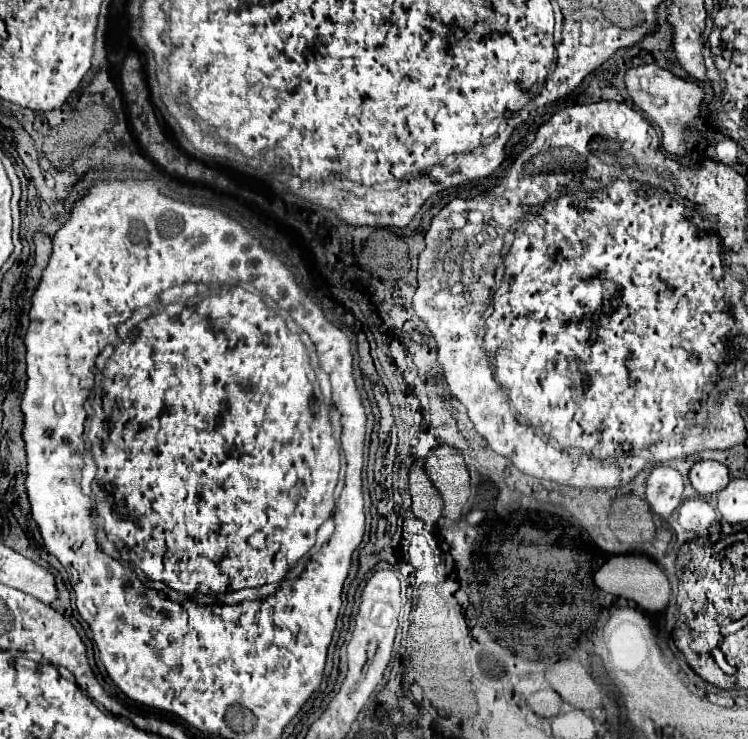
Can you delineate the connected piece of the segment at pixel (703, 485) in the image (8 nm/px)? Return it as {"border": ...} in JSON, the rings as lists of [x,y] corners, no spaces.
{"border":[[[698,461],[692,465],[690,473],[690,483],[700,495],[710,495],[722,491],[726,483],[730,481],[728,467],[718,463],[718,461]]]}

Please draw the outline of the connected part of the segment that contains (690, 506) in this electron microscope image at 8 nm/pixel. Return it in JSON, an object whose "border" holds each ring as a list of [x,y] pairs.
{"border":[[[688,497],[678,509],[678,523],[684,529],[708,529],[716,517],[716,511],[700,497]]]}

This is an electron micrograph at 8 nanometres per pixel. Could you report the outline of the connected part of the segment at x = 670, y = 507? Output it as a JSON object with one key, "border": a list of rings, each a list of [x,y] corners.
{"border":[[[656,465],[646,481],[646,501],[660,517],[670,517],[682,503],[684,481],[674,467]]]}

